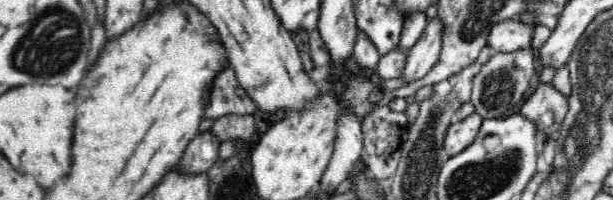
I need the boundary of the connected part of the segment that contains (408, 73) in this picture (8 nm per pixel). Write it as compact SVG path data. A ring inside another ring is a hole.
M437 17L427 23L419 41L408 51L402 77L406 83L425 77L437 63L442 48L442 23Z

